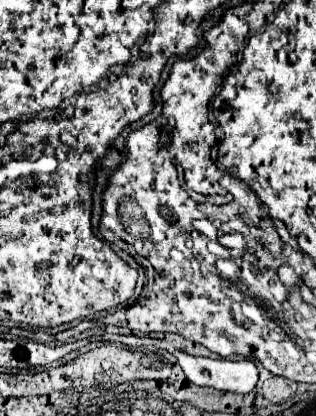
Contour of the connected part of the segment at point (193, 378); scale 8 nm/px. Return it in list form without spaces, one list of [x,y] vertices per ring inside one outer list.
[[[162,340],[162,349],[177,356],[187,380],[197,386],[211,386],[215,390],[249,394],[259,380],[259,370],[251,360],[189,356],[169,345],[166,340]]]

